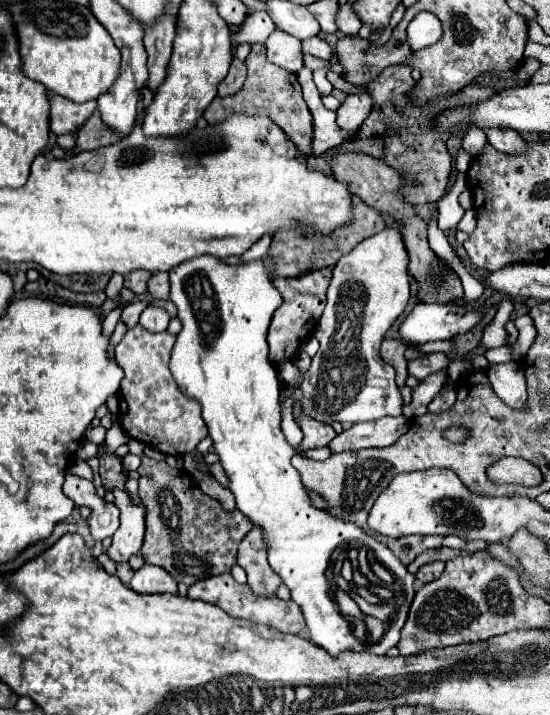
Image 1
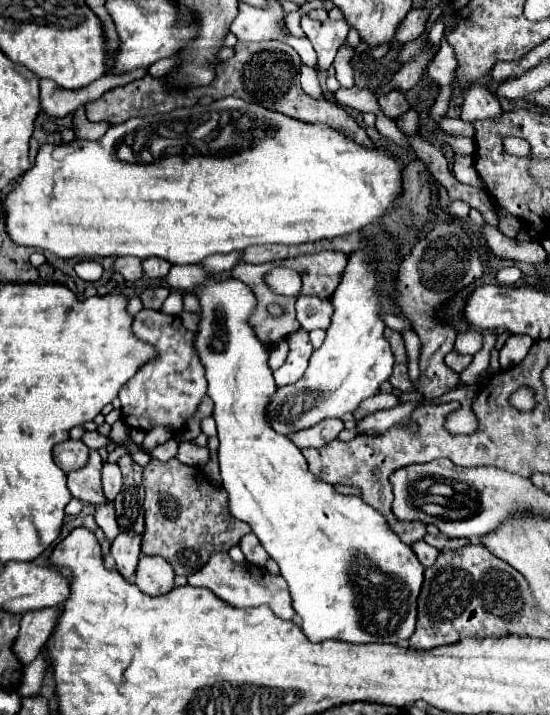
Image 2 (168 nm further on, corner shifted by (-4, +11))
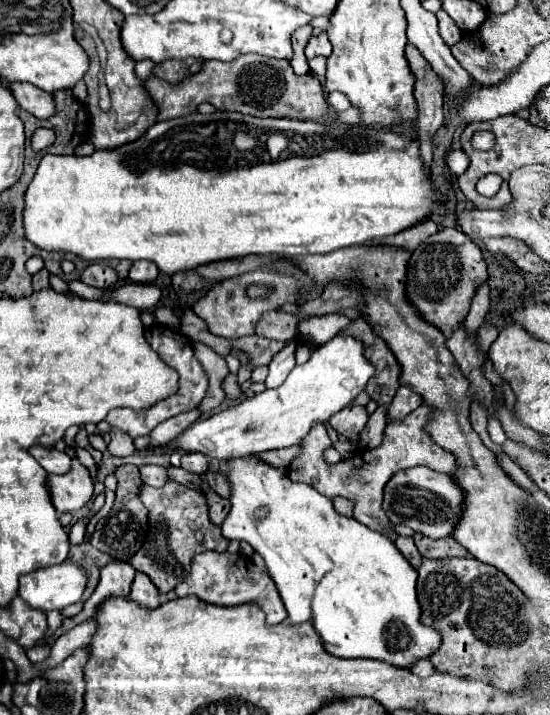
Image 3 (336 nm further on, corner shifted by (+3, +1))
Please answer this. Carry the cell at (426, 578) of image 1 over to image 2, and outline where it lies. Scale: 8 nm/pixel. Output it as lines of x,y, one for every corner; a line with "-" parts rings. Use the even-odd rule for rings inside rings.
416,540
414,544
412,544
412,550
414,550
414,554
418,556
418,560
428,568
430,564
434,564
436,562
436,556
438,556
438,550
434,550
430,544
426,544
424,540

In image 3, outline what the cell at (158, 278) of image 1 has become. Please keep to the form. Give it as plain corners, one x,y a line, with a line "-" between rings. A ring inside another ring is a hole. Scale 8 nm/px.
147,260
133,262
133,266
129,270
129,280
139,282
139,284
151,284
157,280
157,276
159,276
157,266
153,262
147,262

